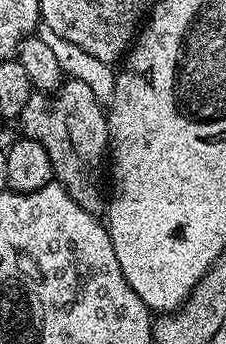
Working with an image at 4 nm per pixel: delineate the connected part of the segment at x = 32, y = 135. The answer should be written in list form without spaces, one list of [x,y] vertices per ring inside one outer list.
[[[67,78],[53,92],[35,93],[28,97],[28,105],[24,105],[24,113],[20,117],[22,123],[21,134],[32,141],[40,141],[44,149],[48,149],[48,158],[52,161],[52,169],[57,182],[80,205],[85,211],[101,212],[104,207],[104,195],[102,199],[102,158],[107,158],[110,131],[106,128],[106,111],[103,104],[98,102],[97,97],[84,85],[84,81],[76,81]]]

